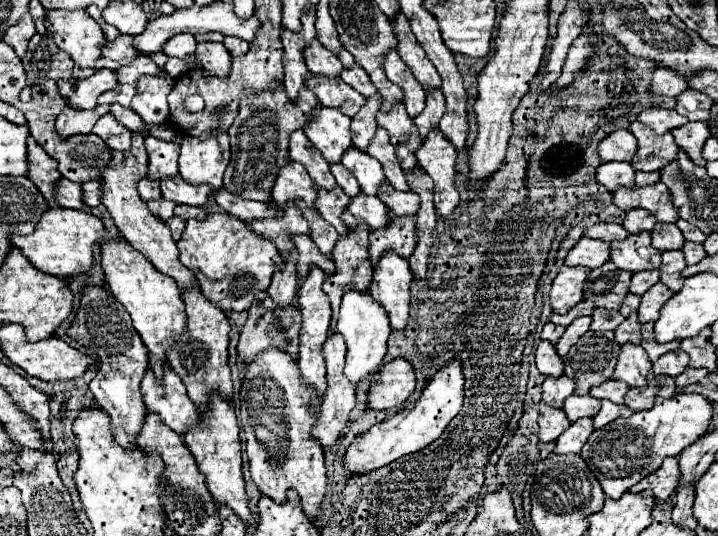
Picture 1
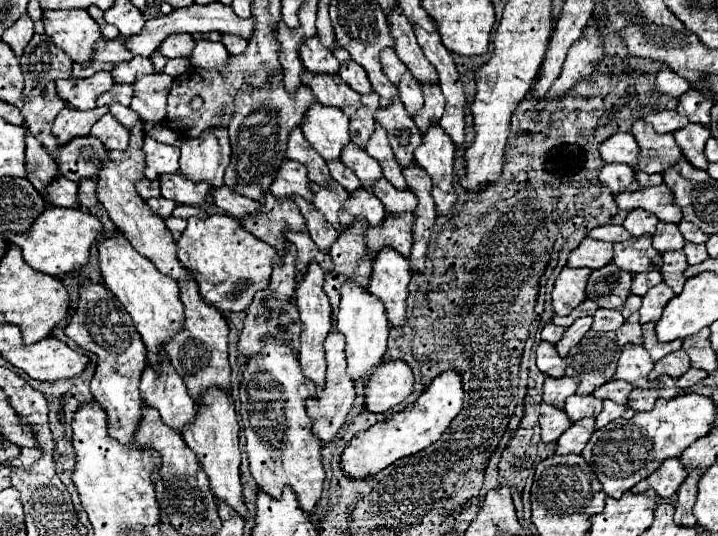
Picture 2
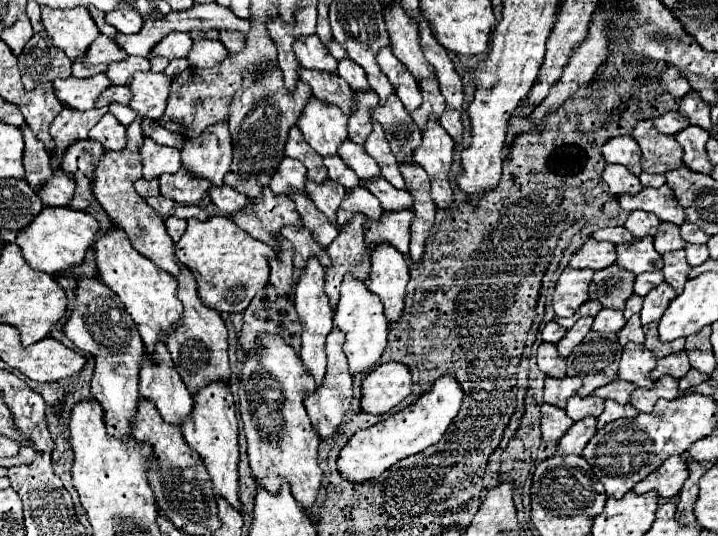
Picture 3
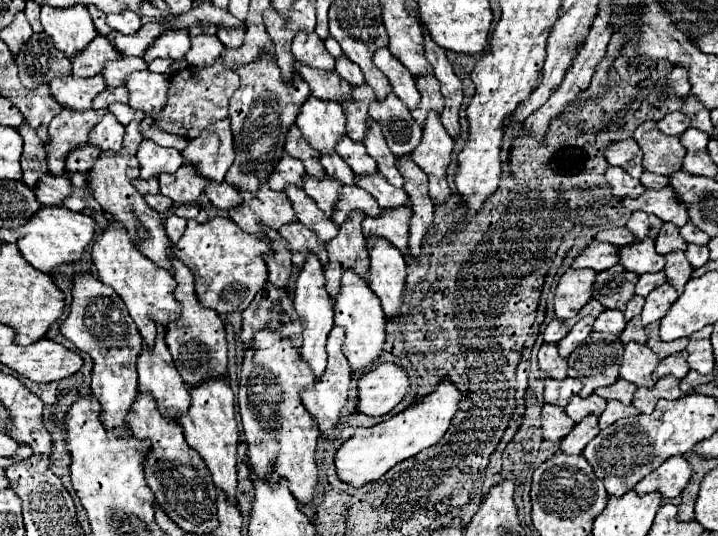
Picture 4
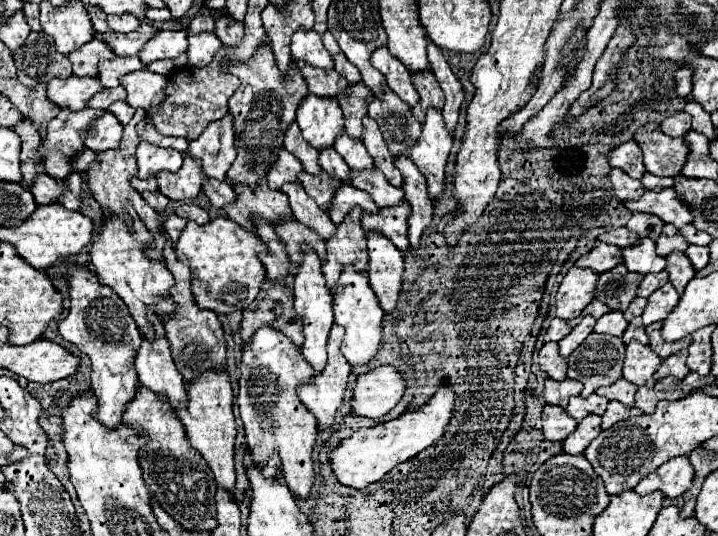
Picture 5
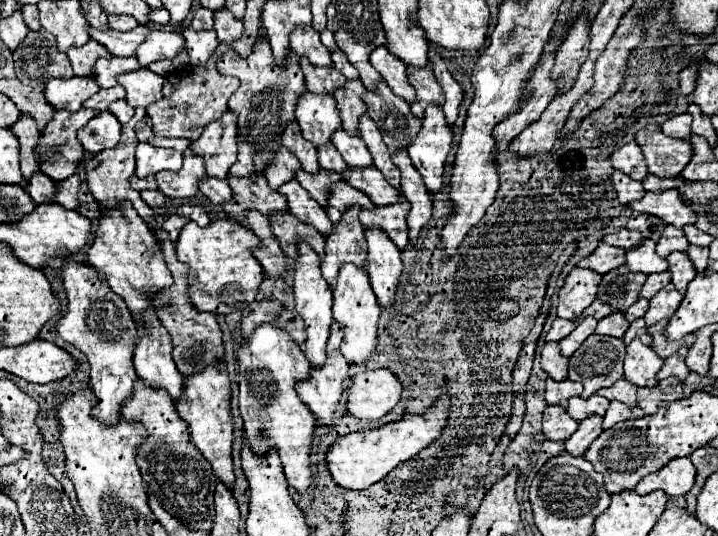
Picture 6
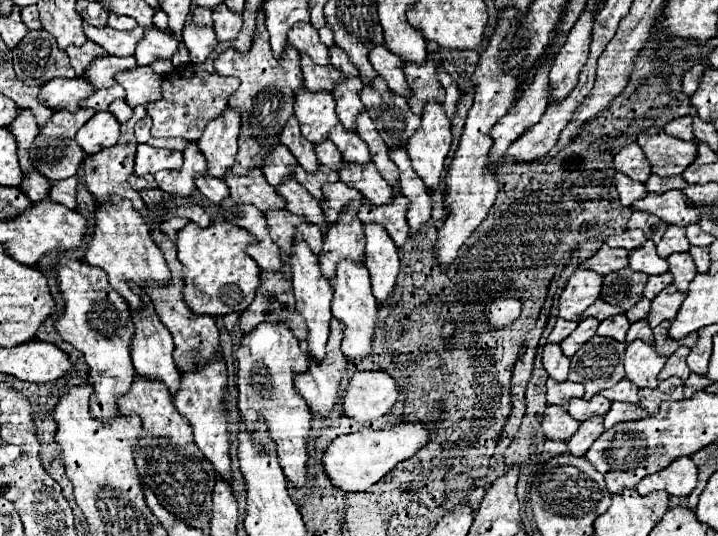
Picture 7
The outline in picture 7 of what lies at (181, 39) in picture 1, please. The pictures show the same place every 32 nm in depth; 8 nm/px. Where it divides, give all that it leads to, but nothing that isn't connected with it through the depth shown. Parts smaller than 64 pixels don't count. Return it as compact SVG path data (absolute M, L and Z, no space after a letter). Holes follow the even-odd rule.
M150 28L146 30L146 36L142 42L138 42L136 46L136 62L140 66L148 66L156 60L164 60L174 56L174 52L178 50L180 40L170 36L168 30L158 30L158 28Z

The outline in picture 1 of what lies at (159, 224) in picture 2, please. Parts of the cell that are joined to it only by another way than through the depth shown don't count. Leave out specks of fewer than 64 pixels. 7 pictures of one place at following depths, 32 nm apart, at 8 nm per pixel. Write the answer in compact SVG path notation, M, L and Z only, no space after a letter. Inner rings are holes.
M134 132L132 134L132 146L126 152L114 150L112 152L112 160L108 164L108 168L102 172L102 184L104 184L104 196L102 196L102 204L108 208L110 216L114 218L120 234L140 252L146 256L148 262L152 262L156 266L156 270L160 270L162 274L170 276L176 280L180 290L190 290L194 286L198 286L196 274L190 272L190 268L184 268L178 260L178 248L170 236L170 228L156 220L148 206L140 200L136 184L146 178L148 172L148 156L144 152L144 136Z

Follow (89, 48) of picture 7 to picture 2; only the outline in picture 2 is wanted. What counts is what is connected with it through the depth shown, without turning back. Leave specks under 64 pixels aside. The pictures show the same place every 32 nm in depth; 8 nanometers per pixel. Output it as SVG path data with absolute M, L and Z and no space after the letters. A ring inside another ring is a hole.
M118 36L114 40L108 40L108 38L100 40L100 44L96 44L96 56L94 56L92 64L88 64L88 66L74 64L74 78L88 78L94 72L112 70L114 64L122 64L122 62L132 60L134 54L128 52L126 42L128 42L126 36Z

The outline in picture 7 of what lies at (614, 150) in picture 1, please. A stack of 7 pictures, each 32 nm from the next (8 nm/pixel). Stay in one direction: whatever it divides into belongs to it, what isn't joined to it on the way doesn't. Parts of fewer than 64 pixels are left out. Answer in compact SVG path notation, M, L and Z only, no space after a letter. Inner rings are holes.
M636 142L624 146L614 156L614 168L624 172L626 176L630 176L632 180L638 180L638 182L644 182L650 176L650 164L648 164L642 148Z

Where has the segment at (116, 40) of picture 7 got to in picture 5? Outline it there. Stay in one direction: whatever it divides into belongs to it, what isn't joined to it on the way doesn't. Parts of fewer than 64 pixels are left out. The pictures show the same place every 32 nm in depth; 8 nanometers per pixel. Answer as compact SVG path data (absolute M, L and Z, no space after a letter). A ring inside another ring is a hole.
M148 22L148 24L142 24L136 32L130 32L130 34L106 32L106 34L96 34L96 38L108 42L110 48L118 56L136 56L140 52L140 46L144 46L148 42L148 38L152 38L156 32L158 32L158 28L152 22Z

